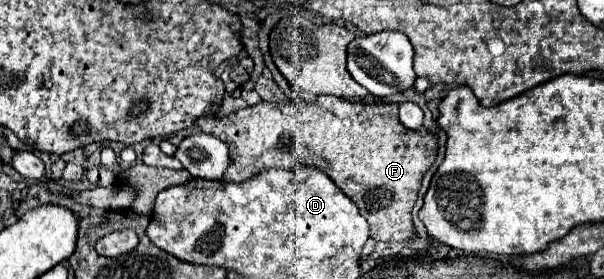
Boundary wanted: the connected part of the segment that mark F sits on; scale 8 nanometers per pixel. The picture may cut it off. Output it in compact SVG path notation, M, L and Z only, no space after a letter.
M319 96L315 102L305 102L305 104L293 104L293 102L259 102L257 106L249 106L249 108L243 108L243 110L237 110L229 116L203 116L203 118L197 118L195 120L195 126L199 126L201 132L205 134L213 134L217 136L219 140L223 140L227 146L229 146L229 158L231 158L231 164L223 176L225 182L243 182L263 170L269 170L269 168L291 168L291 166L315 166L319 170L323 170L357 206L359 206L359 212L363 214L363 218L367 220L369 224L369 236L373 240L409 240L415 236L415 226L413 226L413 220L411 220L411 210L415 206L415 200L417 200L417 192L421 188L421 180L425 176L425 172L431 168L431 164L435 162L435 154L437 154L437 138L435 134L427 132L425 128L419 128L419 130L407 130L401 122L399 122L399 114L397 114L397 104L363 104L363 102L351 102L351 100L343 100L343 98L335 98L335 96Z

